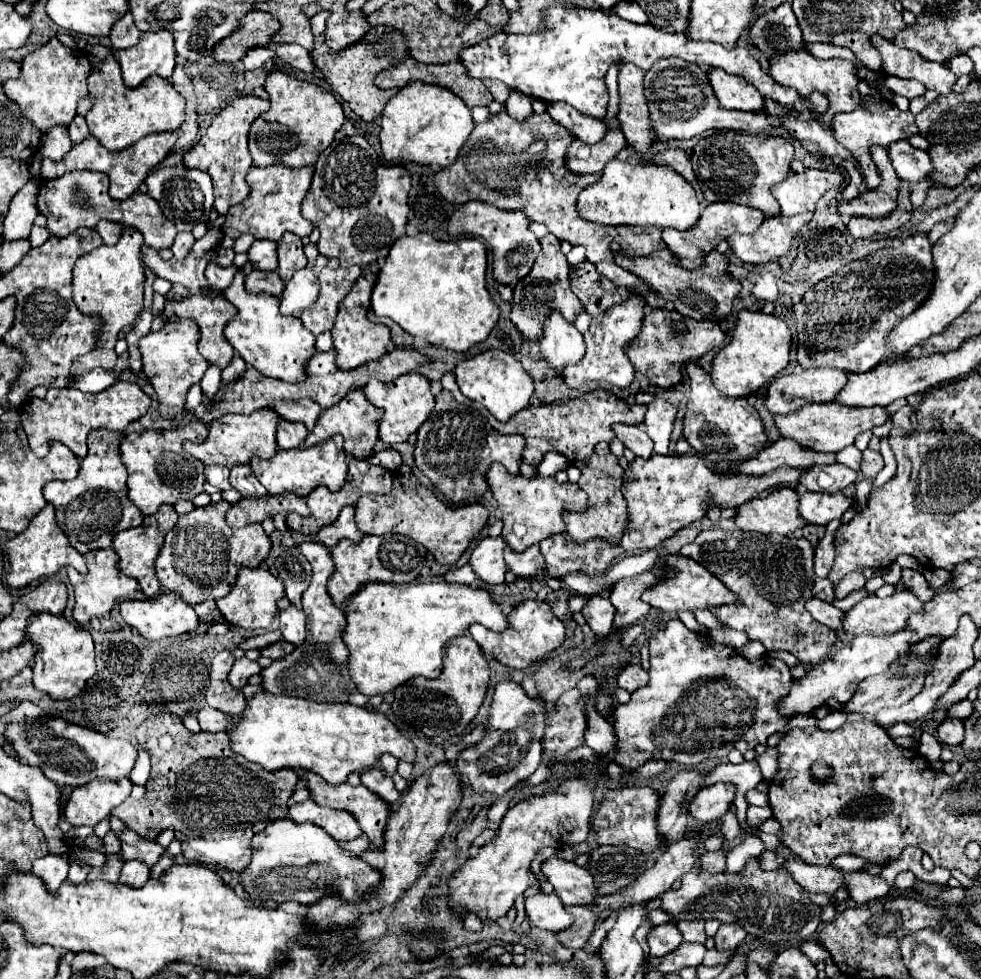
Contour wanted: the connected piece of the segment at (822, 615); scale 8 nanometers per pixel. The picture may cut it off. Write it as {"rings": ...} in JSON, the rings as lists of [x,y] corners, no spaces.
{"rings":[[[812,597],[812,599],[806,603],[806,607],[808,607],[808,611],[812,613],[812,617],[814,617],[816,621],[820,621],[822,625],[826,625],[826,627],[830,627],[830,629],[834,629],[834,631],[840,629],[840,619],[842,619],[844,613],[842,613],[840,609],[836,609],[834,605],[824,603],[824,601]]]}

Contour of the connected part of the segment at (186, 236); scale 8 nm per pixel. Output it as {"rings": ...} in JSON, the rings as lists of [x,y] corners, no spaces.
{"rings":[[[178,233],[178,235],[176,235],[176,239],[174,239],[174,245],[172,245],[174,257],[176,257],[176,259],[184,259],[184,257],[188,255],[188,251],[190,251],[192,243],[194,243],[192,233]]]}

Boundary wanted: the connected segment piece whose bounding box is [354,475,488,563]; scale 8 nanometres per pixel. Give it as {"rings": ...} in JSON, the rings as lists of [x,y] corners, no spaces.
{"rings":[[[396,475],[394,487],[388,495],[362,495],[356,505],[356,525],[362,533],[370,535],[384,535],[384,533],[398,533],[406,535],[418,543],[422,543],[438,563],[456,563],[460,555],[468,549],[470,541],[480,535],[482,527],[488,521],[488,509],[480,503],[450,507],[442,503],[432,487],[420,483],[416,477]]]}

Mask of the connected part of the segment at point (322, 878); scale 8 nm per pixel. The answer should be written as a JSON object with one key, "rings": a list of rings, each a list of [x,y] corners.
{"rings":[[[276,819],[264,831],[254,835],[252,861],[240,873],[240,883],[250,901],[296,901],[302,905],[316,903],[326,893],[336,891],[346,901],[360,901],[376,893],[380,887],[380,873],[368,863],[344,851],[328,833],[312,823],[294,823],[290,819]]]}

